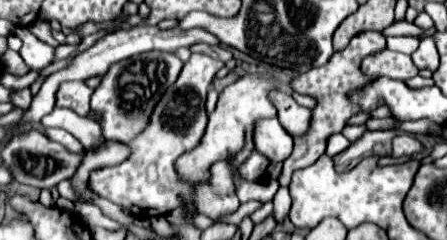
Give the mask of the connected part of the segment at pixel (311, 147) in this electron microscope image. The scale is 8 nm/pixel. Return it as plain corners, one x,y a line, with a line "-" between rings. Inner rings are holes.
364,31
364,33
358,33
356,37
352,37
352,41
348,43
348,47
344,51
338,51
332,55
332,59
324,65
324,67
318,67
318,69
312,69
308,73
302,73
298,77
294,77
290,81
290,87
292,91
296,93
304,93
304,95
310,95
316,99
316,107
312,109
312,119
310,119
310,127
304,135
296,135
294,137
294,151
292,155
284,161
284,167
282,167
282,173
278,177
278,183
280,185
288,185
290,183
290,177
294,171
302,169
302,167
308,167
312,165
314,161
318,161
320,155
324,155
326,151
326,139
334,133
340,133
346,125
346,121
350,117
354,117
356,113
360,113
362,109
348,97
348,93
352,91
358,91
362,87
366,87
368,83
376,81
376,77
372,75
366,75
360,67
362,67
362,59
368,57
368,55
374,55
378,51
386,49
386,37
378,31

